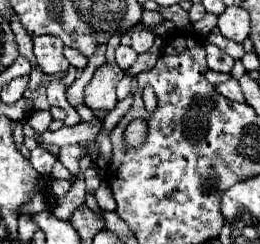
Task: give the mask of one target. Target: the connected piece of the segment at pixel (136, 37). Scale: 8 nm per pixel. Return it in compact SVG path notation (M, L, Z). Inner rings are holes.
M141 23L139 25L135 25L133 27L133 31L131 31L131 47L141 55L141 53L147 53L149 51L149 47L153 45L153 39L155 39L155 35L151 33L151 31L147 31L147 29L143 29L141 27Z

